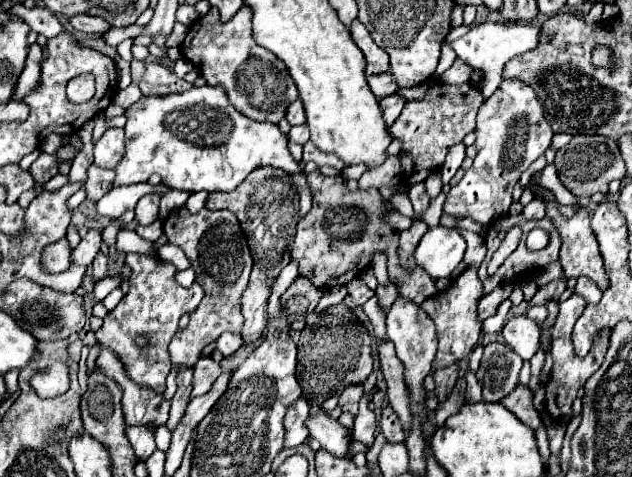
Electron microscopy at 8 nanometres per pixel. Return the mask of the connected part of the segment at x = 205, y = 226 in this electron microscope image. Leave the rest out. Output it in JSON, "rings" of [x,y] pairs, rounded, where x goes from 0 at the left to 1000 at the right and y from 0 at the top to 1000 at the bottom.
{"rings":[[[294,434],[272,438],[259,463],[259,493],[266,497],[266,509],[291,522],[294,539],[304,551],[304,564],[310,568],[310,589],[323,606],[323,627],[313,639],[313,648],[301,660],[297,686],[291,694],[282,694],[269,719],[272,778],[266,786],[266,811],[259,820],[259,832],[272,832],[278,824],[278,786],[285,782],[288,765],[304,769],[313,757],[316,736],[329,719],[345,711],[354,694],[383,694],[386,665],[380,652],[380,623],[392,597],[399,539],[373,451],[354,438],[313,447],[301,447]]]}

